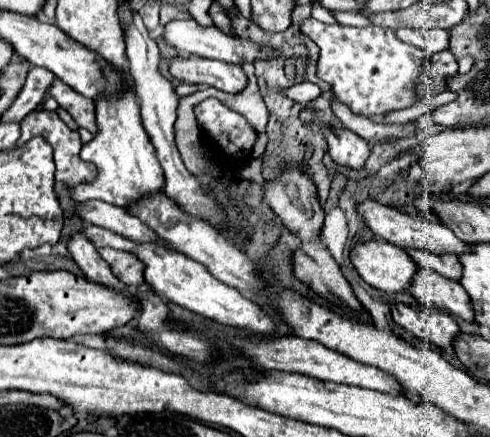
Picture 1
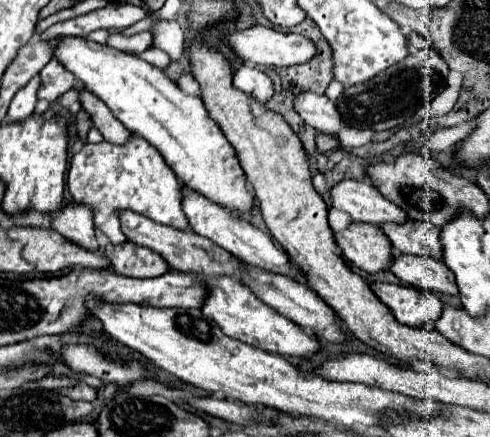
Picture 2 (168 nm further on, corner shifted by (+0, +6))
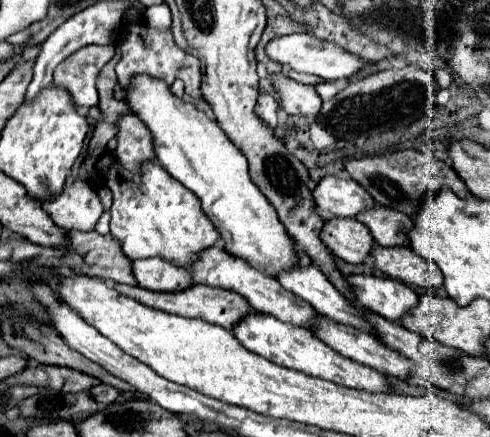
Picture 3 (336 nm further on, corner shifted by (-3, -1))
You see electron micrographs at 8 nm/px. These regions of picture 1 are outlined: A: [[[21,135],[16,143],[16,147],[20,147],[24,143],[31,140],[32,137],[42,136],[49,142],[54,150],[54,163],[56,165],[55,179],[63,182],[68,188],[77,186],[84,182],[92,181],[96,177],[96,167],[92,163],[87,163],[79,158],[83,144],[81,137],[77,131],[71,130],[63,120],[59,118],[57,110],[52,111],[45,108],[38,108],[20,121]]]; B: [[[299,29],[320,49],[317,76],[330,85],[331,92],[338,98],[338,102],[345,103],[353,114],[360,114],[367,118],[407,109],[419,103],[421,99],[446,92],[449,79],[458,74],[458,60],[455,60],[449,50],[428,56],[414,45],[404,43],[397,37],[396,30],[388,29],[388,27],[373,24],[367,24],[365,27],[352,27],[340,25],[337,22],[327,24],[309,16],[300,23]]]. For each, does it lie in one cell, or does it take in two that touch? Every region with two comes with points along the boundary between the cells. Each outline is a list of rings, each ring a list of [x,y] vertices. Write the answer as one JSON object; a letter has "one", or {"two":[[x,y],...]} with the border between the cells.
{"A":"one","B":{"two":[[428,56],[425,59],[424,67],[415,85],[416,92],[421,98]]}}

